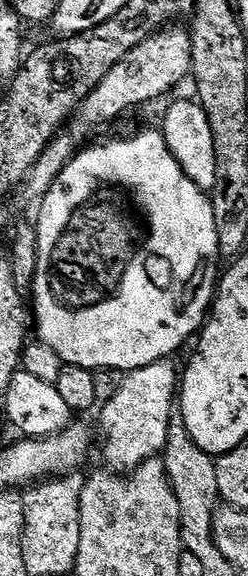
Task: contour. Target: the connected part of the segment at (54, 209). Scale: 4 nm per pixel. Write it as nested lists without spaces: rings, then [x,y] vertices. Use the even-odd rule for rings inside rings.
[[[157,128],[146,129],[143,133],[136,134],[135,137],[122,137],[119,141],[106,141],[103,145],[94,145],[91,149],[86,147],[76,152],[70,162],[60,171],[59,177],[52,183],[52,187],[47,191],[46,196],[42,198],[40,208],[42,208],[42,210],[38,213],[38,221],[36,220],[36,228],[38,230],[38,262],[36,263],[36,275],[34,276],[32,286],[32,294],[34,293],[34,301],[32,297],[32,321],[36,326],[37,340],[48,343],[48,347],[52,347],[52,351],[56,351],[56,355],[60,355],[60,359],[65,364],[93,370],[120,369],[129,371],[131,369],[139,369],[140,367],[148,367],[148,363],[156,363],[157,361],[173,358],[175,356],[173,353],[176,352],[190,336],[191,340],[191,338],[201,330],[213,306],[216,286],[220,280],[220,268],[218,269],[220,254],[218,252],[218,240],[216,239],[216,219],[212,219],[212,203],[210,202],[207,190],[196,187],[196,183],[192,183],[192,179],[188,179],[188,175],[184,175],[180,163],[176,163],[172,151],[168,151],[168,143],[162,138],[162,134]]]

